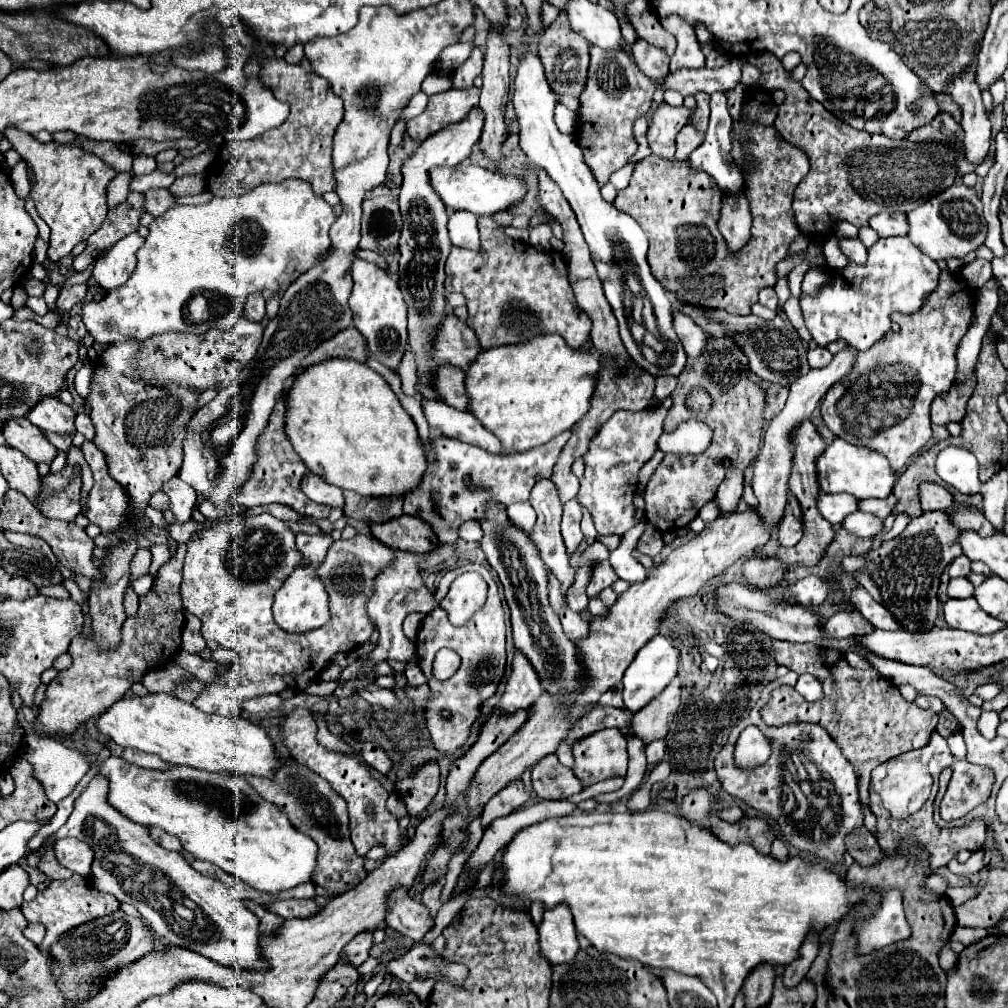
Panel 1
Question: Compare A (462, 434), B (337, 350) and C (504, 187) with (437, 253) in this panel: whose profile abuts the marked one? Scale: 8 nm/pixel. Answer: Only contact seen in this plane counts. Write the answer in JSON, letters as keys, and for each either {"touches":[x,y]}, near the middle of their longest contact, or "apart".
{"A":{"touches":[430,398]},"B":"apart","C":{"touches":[434,189]}}

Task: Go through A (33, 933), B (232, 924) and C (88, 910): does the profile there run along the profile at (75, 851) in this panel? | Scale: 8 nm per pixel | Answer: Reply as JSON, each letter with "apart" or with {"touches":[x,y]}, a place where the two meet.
{"A":"apart","B":{"touches":[87,845]},"C":{"touches":[81,874]}}

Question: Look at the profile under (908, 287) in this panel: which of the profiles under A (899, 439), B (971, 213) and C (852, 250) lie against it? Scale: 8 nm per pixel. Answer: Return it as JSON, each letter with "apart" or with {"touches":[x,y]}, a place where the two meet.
{"A":{"touches":[904,313]},"B":{"touches":[919,249]},"C":{"touches":[860,263]}}

